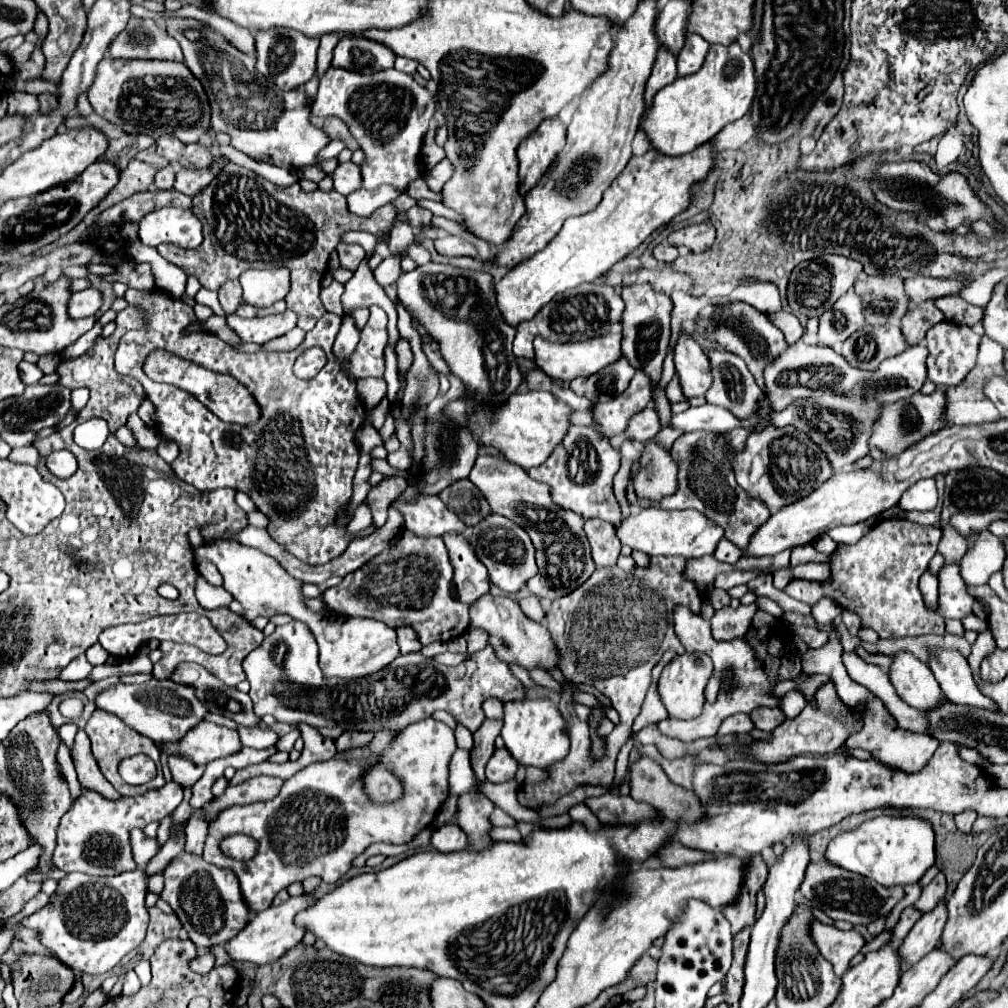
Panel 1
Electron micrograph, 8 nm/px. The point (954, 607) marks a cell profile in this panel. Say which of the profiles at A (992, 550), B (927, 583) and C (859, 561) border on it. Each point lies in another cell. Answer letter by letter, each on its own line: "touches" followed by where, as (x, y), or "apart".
A: touches (961, 575)
B: touches (938, 590)
C: touches (940, 613)

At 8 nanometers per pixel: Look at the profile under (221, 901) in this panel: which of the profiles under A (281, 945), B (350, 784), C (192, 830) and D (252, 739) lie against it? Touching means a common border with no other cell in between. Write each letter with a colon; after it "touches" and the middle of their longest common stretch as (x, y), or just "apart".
A: touches (238, 931)
B: touches (237, 879)
C: touches (193, 853)
D: apart

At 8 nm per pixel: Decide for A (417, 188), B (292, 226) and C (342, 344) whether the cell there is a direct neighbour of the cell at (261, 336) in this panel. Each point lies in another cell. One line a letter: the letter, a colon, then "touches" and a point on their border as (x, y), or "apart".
A: apart
B: touches (295, 313)
C: apart

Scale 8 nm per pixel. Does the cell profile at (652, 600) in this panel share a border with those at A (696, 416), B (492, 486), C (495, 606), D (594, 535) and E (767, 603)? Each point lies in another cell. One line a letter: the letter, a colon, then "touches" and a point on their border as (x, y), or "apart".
A: apart
B: touches (575, 588)
C: touches (554, 643)
D: touches (606, 567)
E: apart

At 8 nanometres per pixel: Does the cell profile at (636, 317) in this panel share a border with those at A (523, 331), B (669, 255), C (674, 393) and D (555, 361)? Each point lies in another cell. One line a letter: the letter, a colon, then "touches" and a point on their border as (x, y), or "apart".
A: touches (624, 305)
B: apart
C: touches (666, 396)
D: touches (621, 345)

